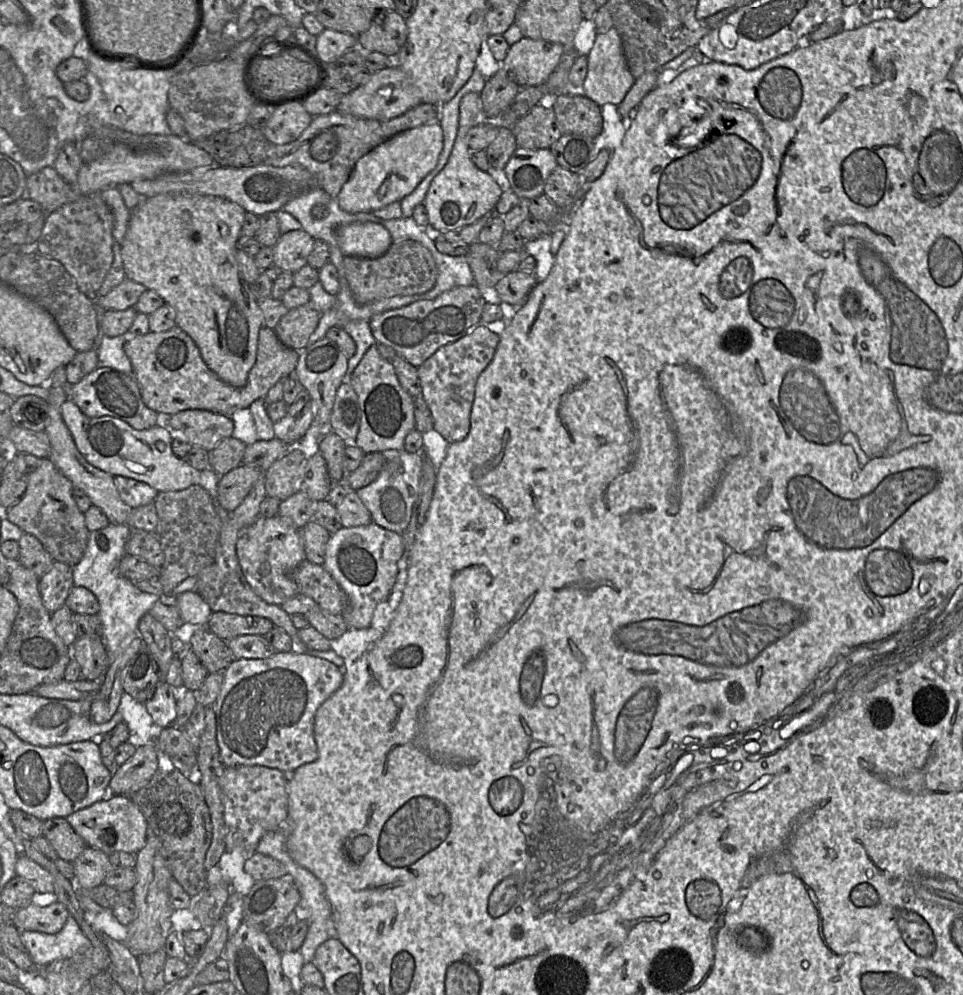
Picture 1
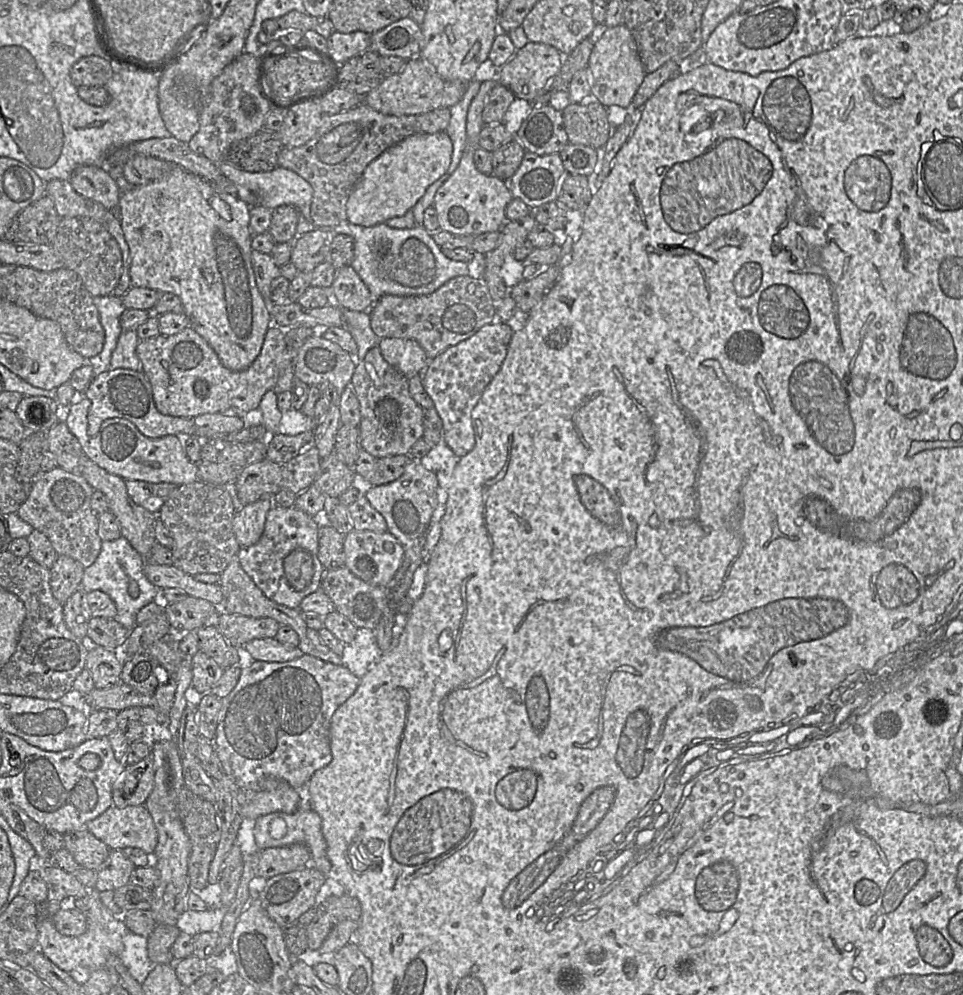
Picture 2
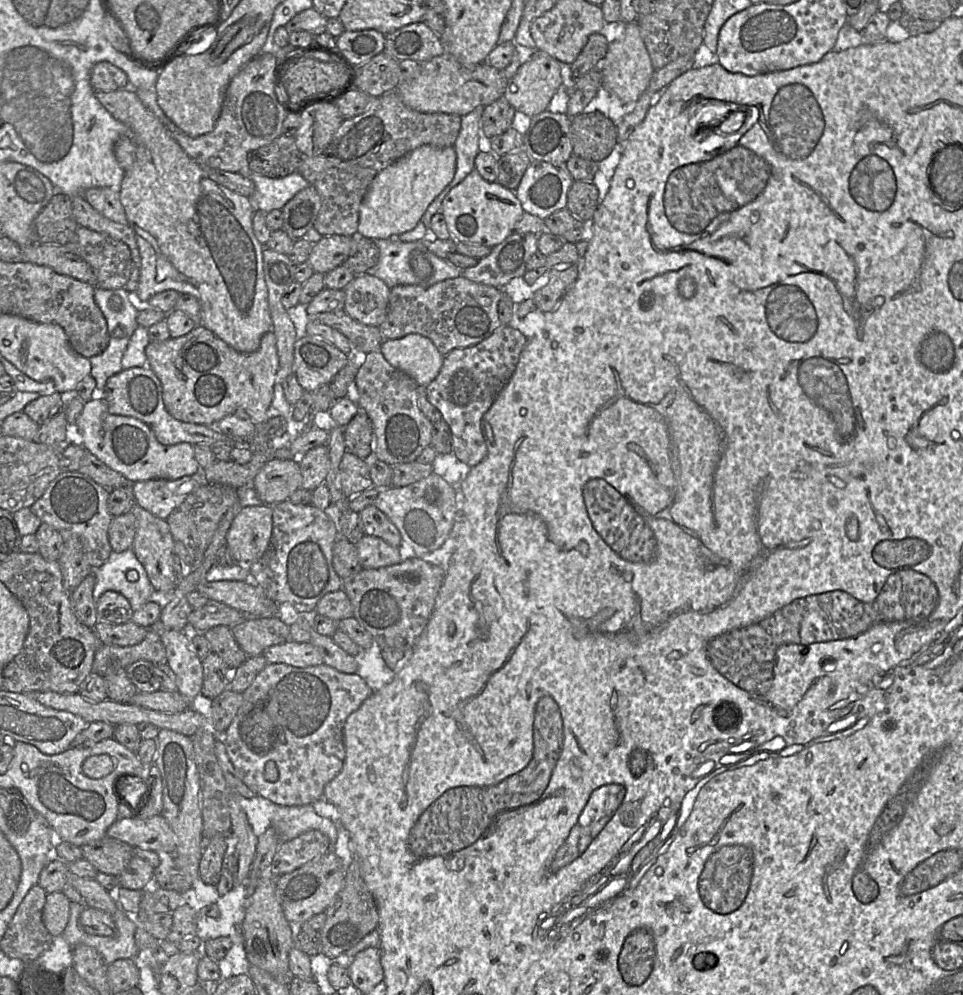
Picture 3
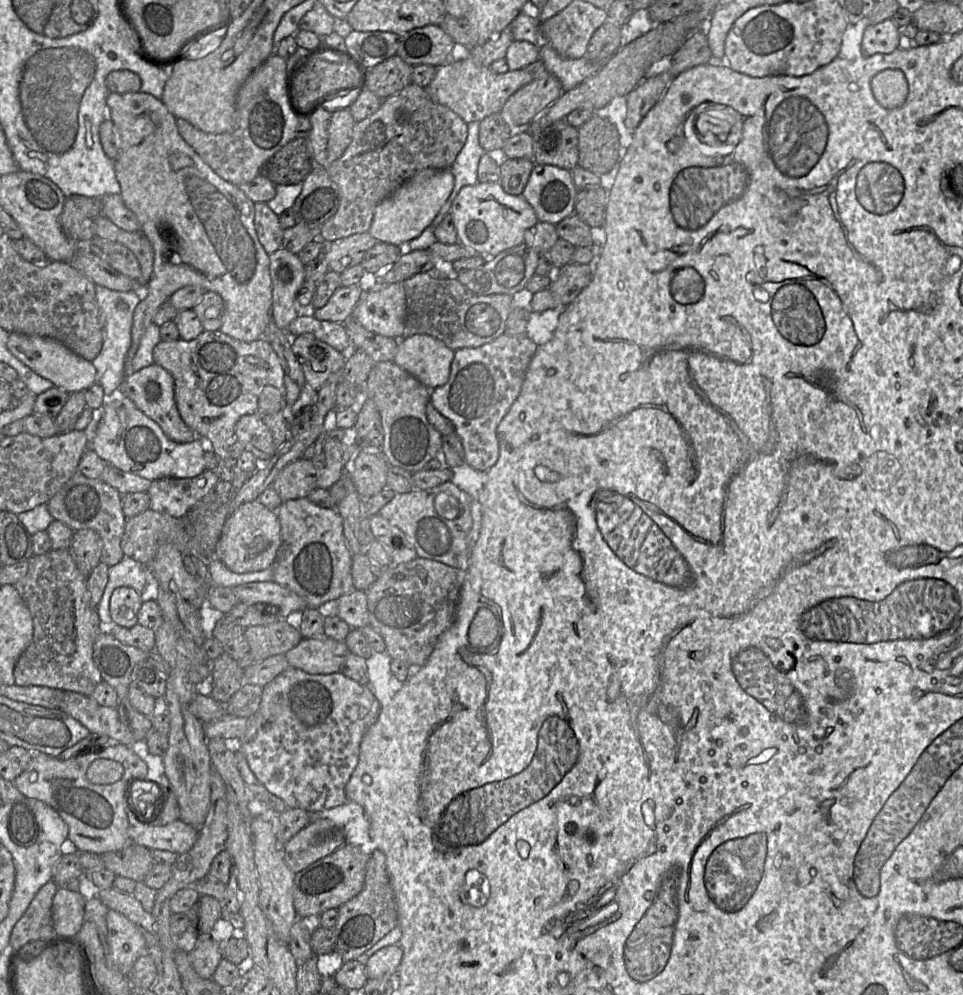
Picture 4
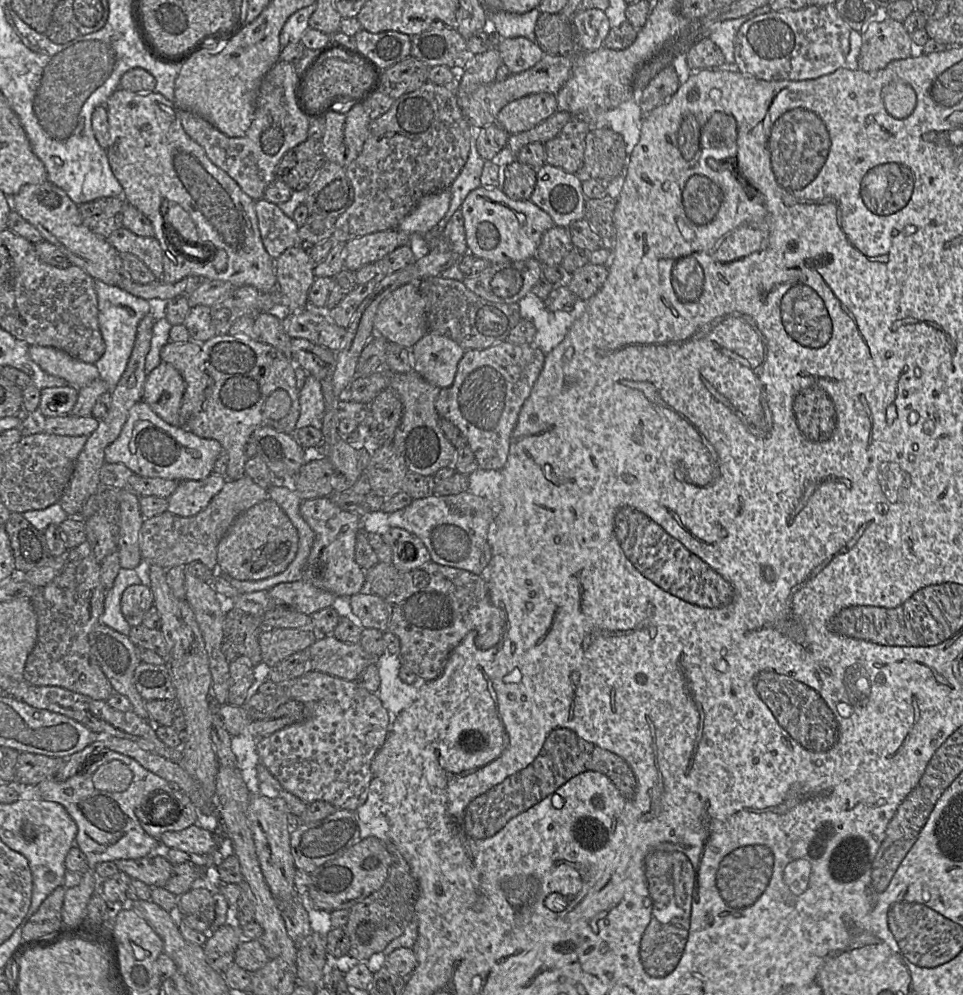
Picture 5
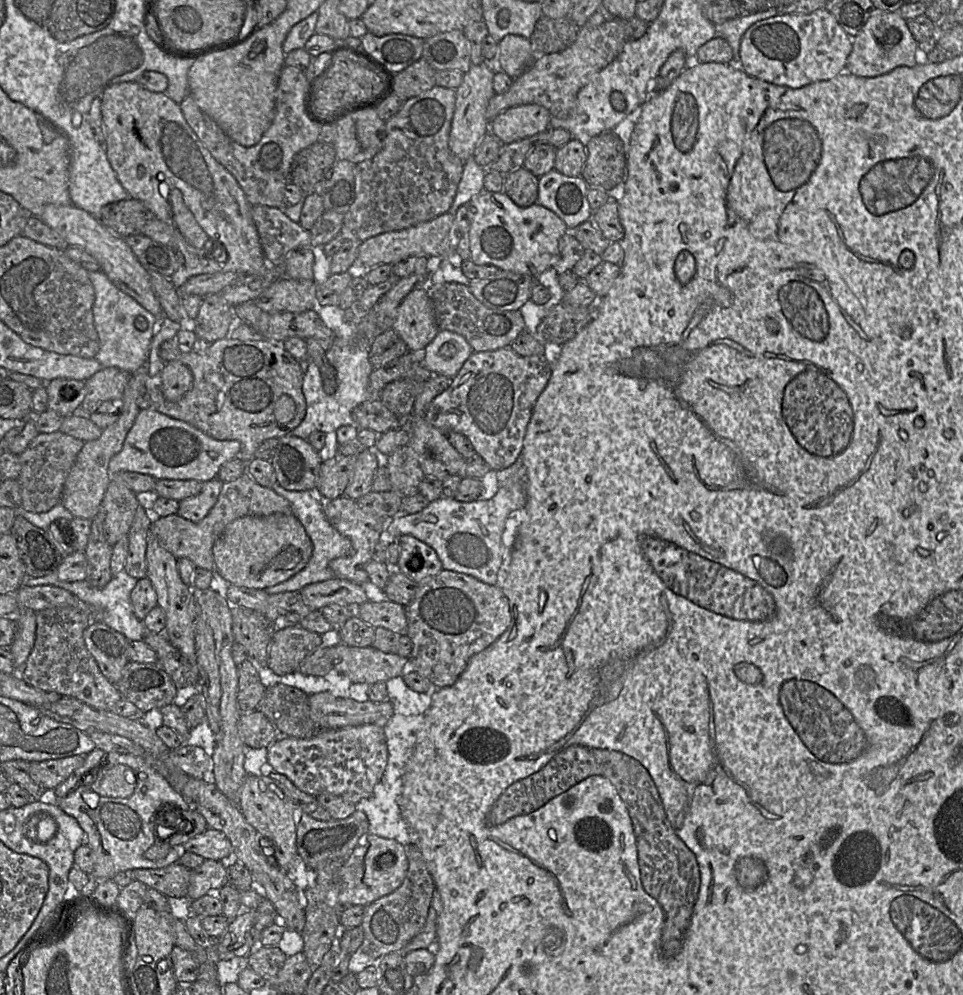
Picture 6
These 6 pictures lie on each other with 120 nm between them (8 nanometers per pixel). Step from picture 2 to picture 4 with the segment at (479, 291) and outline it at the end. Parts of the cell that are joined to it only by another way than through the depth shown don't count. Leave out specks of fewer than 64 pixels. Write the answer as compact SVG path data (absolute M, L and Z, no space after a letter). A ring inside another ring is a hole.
M428 273L414 275L401 284L407 304L404 337L428 334L454 351L482 346L504 334L508 315L514 307L512 295L478 295L457 279L435 279Z

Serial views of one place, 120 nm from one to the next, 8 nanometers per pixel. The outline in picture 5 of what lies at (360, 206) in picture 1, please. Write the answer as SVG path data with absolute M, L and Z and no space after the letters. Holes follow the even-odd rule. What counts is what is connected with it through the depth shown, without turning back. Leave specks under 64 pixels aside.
M450 189L424 196L399 223L397 230L408 234L431 235L434 237L434 231L448 211L450 200Z

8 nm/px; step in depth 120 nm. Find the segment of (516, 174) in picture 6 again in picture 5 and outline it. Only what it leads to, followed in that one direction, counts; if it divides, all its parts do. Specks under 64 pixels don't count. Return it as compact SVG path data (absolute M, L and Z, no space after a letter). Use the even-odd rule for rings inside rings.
M518 160L502 168L501 189L513 200L529 200L536 185L537 169Z

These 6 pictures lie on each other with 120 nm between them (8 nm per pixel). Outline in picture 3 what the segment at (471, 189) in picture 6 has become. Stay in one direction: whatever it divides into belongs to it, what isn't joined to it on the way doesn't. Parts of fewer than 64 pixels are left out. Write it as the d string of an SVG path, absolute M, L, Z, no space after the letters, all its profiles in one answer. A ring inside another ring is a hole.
M483 106L476 107L470 113L461 116L461 127L457 139L453 145L456 152L456 171L451 182L431 202L421 221L428 229L434 214L440 212L442 201L450 190L460 183L474 168L475 158L481 151L481 127L480 119Z

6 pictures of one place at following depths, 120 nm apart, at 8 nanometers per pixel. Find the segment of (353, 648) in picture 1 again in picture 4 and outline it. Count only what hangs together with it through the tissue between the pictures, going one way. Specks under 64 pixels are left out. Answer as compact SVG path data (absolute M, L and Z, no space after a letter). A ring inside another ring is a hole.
M386 651L374 652L366 659L369 678L366 686L381 705L388 703L403 685L391 672L391 660Z

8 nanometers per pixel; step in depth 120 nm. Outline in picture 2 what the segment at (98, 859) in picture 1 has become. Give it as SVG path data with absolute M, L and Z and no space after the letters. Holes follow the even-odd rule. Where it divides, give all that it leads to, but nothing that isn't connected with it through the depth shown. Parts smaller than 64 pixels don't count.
M111 849L104 866L97 870L94 888L98 891L115 890L129 883L136 866L123 854L121 849Z

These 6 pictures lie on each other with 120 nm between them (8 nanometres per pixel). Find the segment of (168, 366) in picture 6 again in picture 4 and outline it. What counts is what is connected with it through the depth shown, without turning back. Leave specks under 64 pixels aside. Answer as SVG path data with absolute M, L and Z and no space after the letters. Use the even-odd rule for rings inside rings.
M153 363L136 372L128 372L120 385L120 393L132 400L139 410L154 420L170 440L187 443L199 438L181 418L174 397L174 379L162 366Z

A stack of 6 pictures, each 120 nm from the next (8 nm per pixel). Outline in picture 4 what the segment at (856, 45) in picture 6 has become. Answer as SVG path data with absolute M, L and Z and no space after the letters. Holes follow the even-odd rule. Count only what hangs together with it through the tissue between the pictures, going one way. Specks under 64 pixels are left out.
M891 19L867 26L862 38L862 55L889 54L900 46L900 32Z

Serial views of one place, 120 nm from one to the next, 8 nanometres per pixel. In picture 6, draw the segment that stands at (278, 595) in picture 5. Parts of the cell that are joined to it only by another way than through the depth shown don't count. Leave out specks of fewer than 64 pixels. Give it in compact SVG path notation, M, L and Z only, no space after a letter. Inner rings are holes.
M338 578L308 584L299 592L303 602L312 610L321 610L333 603L358 607L368 601L360 584Z

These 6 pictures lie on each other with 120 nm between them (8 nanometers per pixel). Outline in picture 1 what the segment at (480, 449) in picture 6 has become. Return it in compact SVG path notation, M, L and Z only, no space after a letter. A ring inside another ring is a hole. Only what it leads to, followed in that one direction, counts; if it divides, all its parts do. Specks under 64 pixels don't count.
M478 325L462 338L440 347L418 367L422 395L433 416L434 429L449 443L462 441L470 430L476 381L491 362L500 335Z

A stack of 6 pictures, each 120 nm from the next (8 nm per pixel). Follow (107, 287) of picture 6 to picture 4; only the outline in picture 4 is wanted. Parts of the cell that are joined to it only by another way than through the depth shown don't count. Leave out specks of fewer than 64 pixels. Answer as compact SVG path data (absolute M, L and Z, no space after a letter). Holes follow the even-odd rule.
M96 285L96 299L104 322L104 342L100 353L91 361L97 370L97 383L104 390L104 402L106 397L117 395L120 385L126 376L125 358L131 345L131 329L133 325L134 311L142 300L140 291L116 291Z

